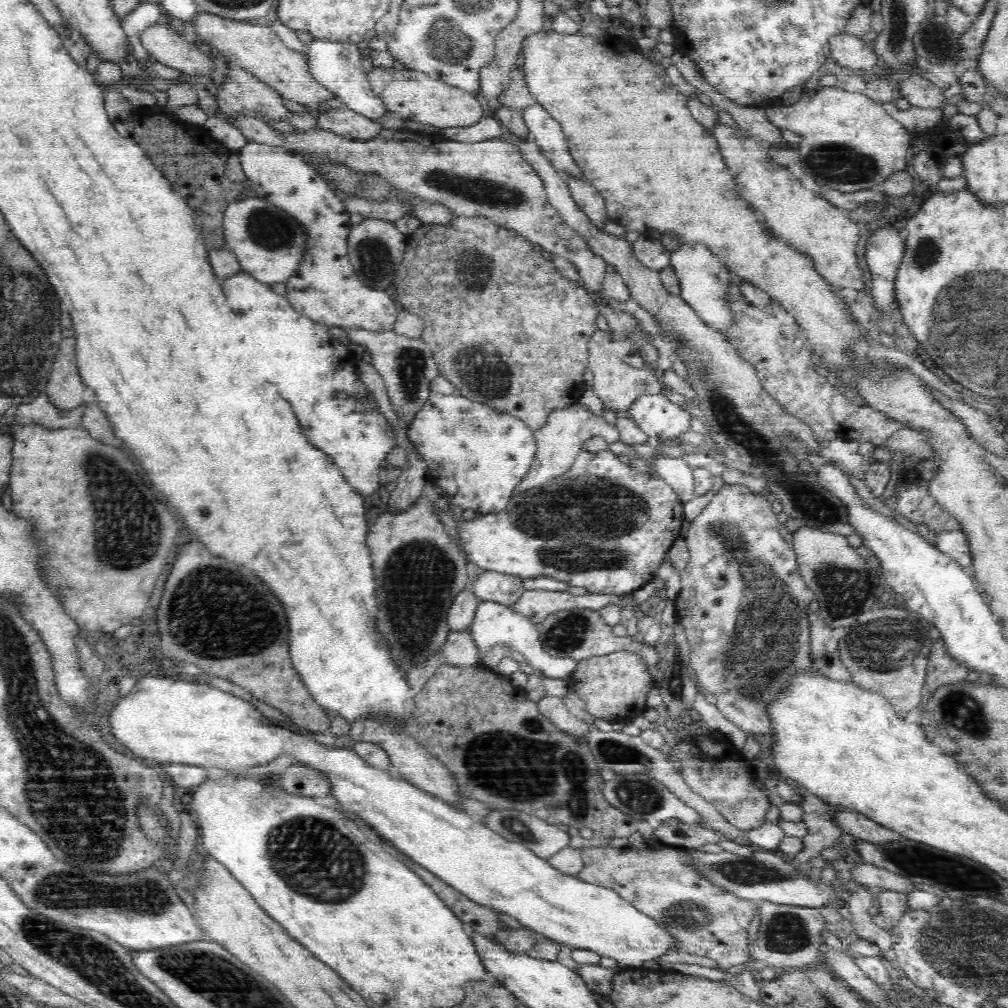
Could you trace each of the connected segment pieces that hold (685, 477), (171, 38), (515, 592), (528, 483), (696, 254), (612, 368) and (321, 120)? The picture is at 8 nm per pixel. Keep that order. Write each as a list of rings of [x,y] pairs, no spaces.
[[[667,458],[657,463],[660,476],[663,476],[679,495],[683,503],[692,499],[694,492],[693,469],[681,458]]]
[[[166,22],[153,23],[141,35],[141,44],[157,62],[202,79],[214,72],[214,62],[199,45],[182,39],[182,33],[170,29]]]
[[[481,571],[470,583],[471,591],[482,601],[494,601],[507,607],[525,591],[522,578],[513,574]]]
[[[580,402],[552,410],[544,426],[533,432],[537,446],[536,457],[531,472],[516,486],[513,496],[530,491],[532,488],[568,472],[569,468],[573,466],[576,456],[583,450],[582,444],[594,436],[600,436],[608,444],[620,441],[620,432],[616,426],[607,424],[604,417],[592,414]]]
[[[684,242],[674,252],[670,252],[670,264],[676,273],[680,285],[679,295],[699,313],[699,317],[714,330],[722,332],[731,323],[731,314],[727,308],[728,299],[736,299],[734,287],[730,281],[730,271],[704,242]]]
[[[598,330],[591,336],[588,345],[588,367],[593,374],[592,389],[604,407],[617,413],[625,413],[641,396],[661,393],[663,381],[655,377],[650,365],[637,369],[624,363],[620,357],[610,351],[611,342],[609,330]]]
[[[348,108],[320,110],[316,119],[322,130],[327,130],[353,141],[368,140],[380,134],[382,125],[374,120]]]

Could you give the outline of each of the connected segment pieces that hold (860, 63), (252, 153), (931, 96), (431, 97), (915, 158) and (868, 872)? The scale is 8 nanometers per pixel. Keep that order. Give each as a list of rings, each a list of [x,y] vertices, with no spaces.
[[[845,32],[834,34],[829,40],[829,46],[831,58],[838,63],[838,67],[870,71],[872,67],[880,64],[871,43]]]
[[[249,141],[238,152],[250,186],[258,198],[284,209],[302,225],[305,250],[296,271],[286,280],[286,297],[298,314],[323,322],[340,334],[350,328],[372,332],[391,330],[400,309],[386,291],[362,284],[347,257],[347,238],[351,232],[350,211],[321,175],[307,162],[279,146]]]
[[[912,75],[901,82],[897,93],[906,98],[911,106],[918,106],[918,108],[942,108],[944,106],[943,90],[920,75]]]
[[[396,66],[374,67],[365,76],[368,77],[372,92],[382,98],[388,112],[403,120],[430,124],[439,129],[458,129],[476,124],[484,116],[481,99],[474,93],[436,80],[418,70],[399,69]]]
[[[959,112],[944,114],[944,121],[941,120],[930,129],[918,131],[911,135],[909,170],[926,184],[937,184],[942,178],[960,178],[965,173],[963,152],[984,134],[980,129],[980,118]]]
[[[870,863],[851,864],[850,876],[859,885],[868,888],[885,889],[888,891],[902,892],[910,895],[915,888],[915,884],[909,879],[900,877],[888,872],[888,870],[878,868]]]

